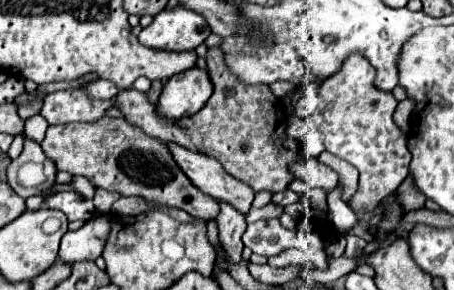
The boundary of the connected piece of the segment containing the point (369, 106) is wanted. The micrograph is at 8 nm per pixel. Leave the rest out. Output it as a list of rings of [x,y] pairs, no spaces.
[[[351,54],[337,74],[319,84],[317,96],[321,102],[311,116],[323,134],[325,148],[359,170],[359,190],[351,200],[351,208],[361,212],[373,210],[381,200],[391,196],[401,186],[401,182],[407,178],[411,160],[405,136],[393,124],[397,100],[391,96],[391,92],[377,90],[373,86],[373,78],[375,70],[371,64],[363,56]]]

